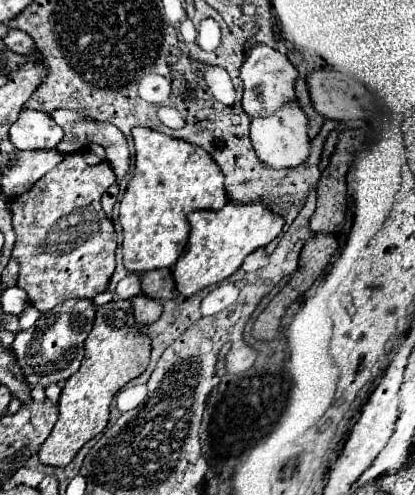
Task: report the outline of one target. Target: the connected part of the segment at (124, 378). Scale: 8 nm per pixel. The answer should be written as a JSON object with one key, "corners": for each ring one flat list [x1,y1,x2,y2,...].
{"corners":[[119,299,97,307,93,331,85,339,83,363,79,371,71,375,63,385,59,397,59,419,51,435,39,449,39,461,43,465,53,467,65,467,67,463,71,463,77,451,107,427,113,395,125,383,139,377,147,369,149,355,151,355,149,337,137,327,133,307,129,301]]}

